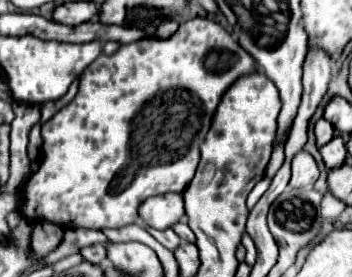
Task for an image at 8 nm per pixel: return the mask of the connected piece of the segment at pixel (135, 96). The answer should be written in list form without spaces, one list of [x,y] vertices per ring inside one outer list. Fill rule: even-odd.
[[[194,18],[188,20],[184,24],[180,24],[178,32],[172,34],[170,38],[162,40],[156,36],[132,42],[132,44],[124,44],[118,48],[116,54],[106,56],[100,54],[80,76],[78,82],[78,94],[74,96],[74,100],[70,104],[66,104],[62,110],[58,110],[58,114],[54,114],[54,118],[50,118],[48,122],[42,124],[42,162],[38,172],[24,184],[22,188],[22,202],[20,202],[20,212],[22,216],[34,218],[34,220],[50,220],[50,222],[58,222],[66,228],[74,226],[74,228],[120,228],[126,224],[134,224],[138,220],[138,206],[150,198],[150,196],[158,196],[158,194],[166,194],[166,192],[182,192],[190,180],[194,178],[198,160],[200,160],[200,144],[206,138],[206,132],[210,128],[210,120],[212,114],[222,98],[222,94],[226,92],[226,88],[240,76],[240,74],[250,74],[254,72],[254,60],[252,56],[242,50],[242,46],[236,42],[236,38],[232,34],[228,34],[218,22],[206,20],[206,18]]]

